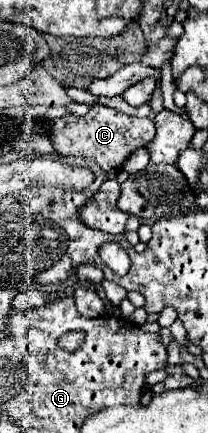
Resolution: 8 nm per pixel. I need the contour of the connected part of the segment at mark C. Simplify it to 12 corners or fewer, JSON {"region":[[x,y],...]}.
{"region":[[106,106],[50,120],[60,156],[116,172],[154,134],[150,118]]}

